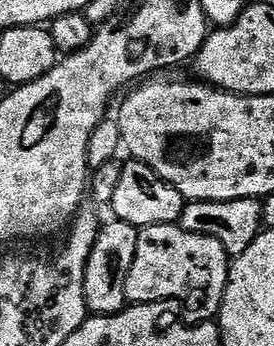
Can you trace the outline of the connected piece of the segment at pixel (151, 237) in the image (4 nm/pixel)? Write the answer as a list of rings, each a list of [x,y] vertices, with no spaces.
[[[179,224],[145,226],[138,236],[138,252],[134,265],[126,276],[126,296],[129,303],[185,302],[193,323],[215,319],[228,287],[230,256],[218,240],[194,232],[186,232]]]

